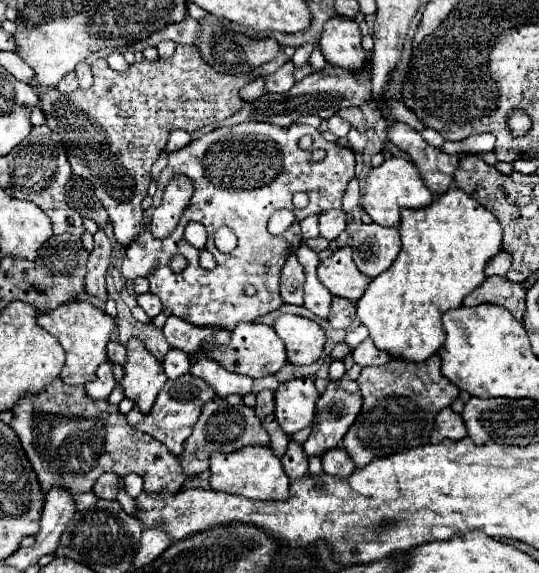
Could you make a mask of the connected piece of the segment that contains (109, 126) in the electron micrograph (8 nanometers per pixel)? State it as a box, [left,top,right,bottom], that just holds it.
[39,45,255,247]

